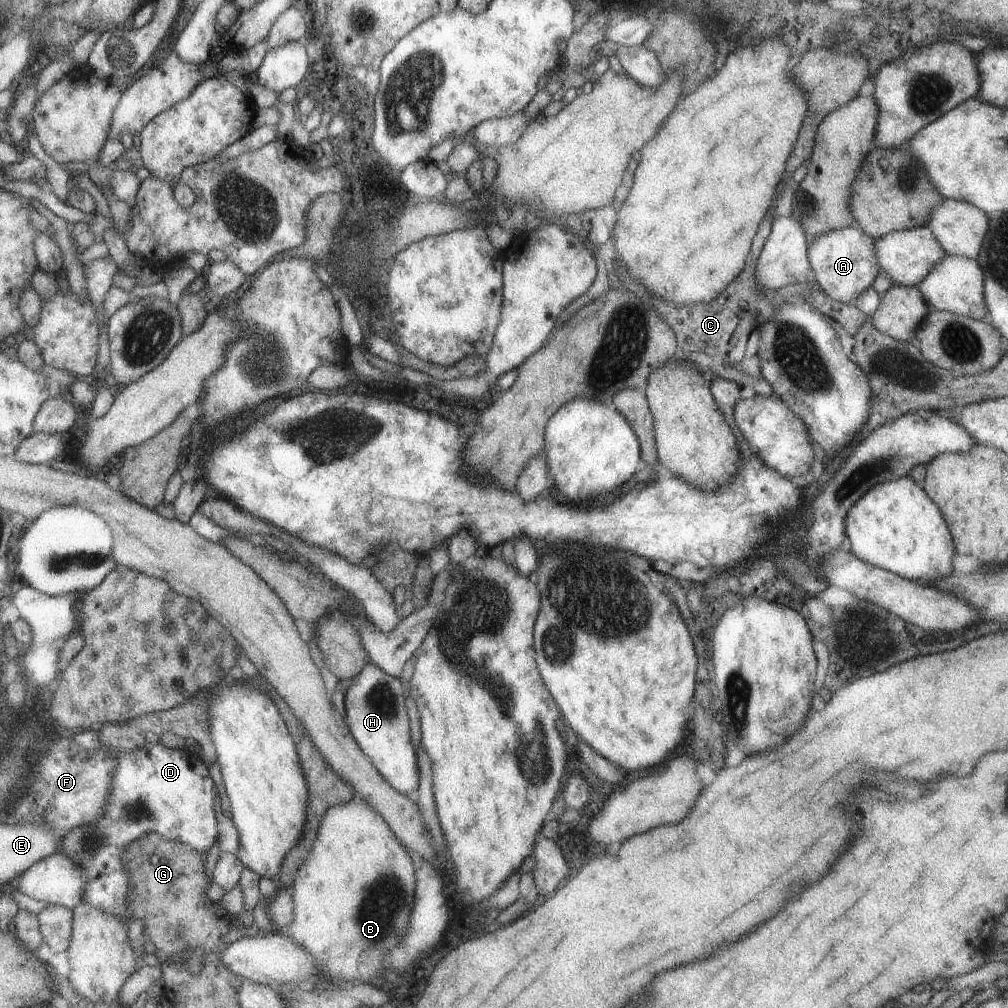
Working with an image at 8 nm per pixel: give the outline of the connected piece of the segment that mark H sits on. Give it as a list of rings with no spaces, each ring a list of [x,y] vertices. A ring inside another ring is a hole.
[[[367,663],[349,682],[344,694],[344,722],[363,754],[375,770],[399,794],[414,797],[418,790],[416,751],[411,744],[409,716],[403,703],[403,691],[398,677],[385,674],[373,663]]]

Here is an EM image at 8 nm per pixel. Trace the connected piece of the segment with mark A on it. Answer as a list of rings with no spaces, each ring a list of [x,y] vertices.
[[[859,226],[845,227],[821,233],[806,247],[814,280],[820,289],[834,301],[848,304],[865,289],[872,286],[878,275],[874,239]]]

